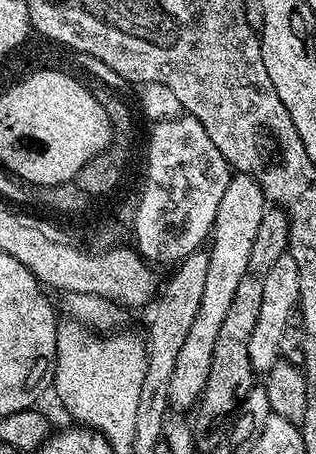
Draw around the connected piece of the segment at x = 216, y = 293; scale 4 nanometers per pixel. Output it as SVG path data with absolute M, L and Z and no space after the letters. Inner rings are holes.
M235 173L228 188L224 188L220 208L216 208L214 229L208 239L210 260L200 308L188 331L187 340L177 353L176 368L172 370L172 382L168 384L168 396L173 407L193 407L202 396L208 372L212 368L212 352L216 348L220 324L224 324L224 316L228 316L228 308L232 305L232 296L236 296L236 287L240 285L240 276L244 276L248 268L260 216L264 216L266 209L268 201L257 180L248 174Z

